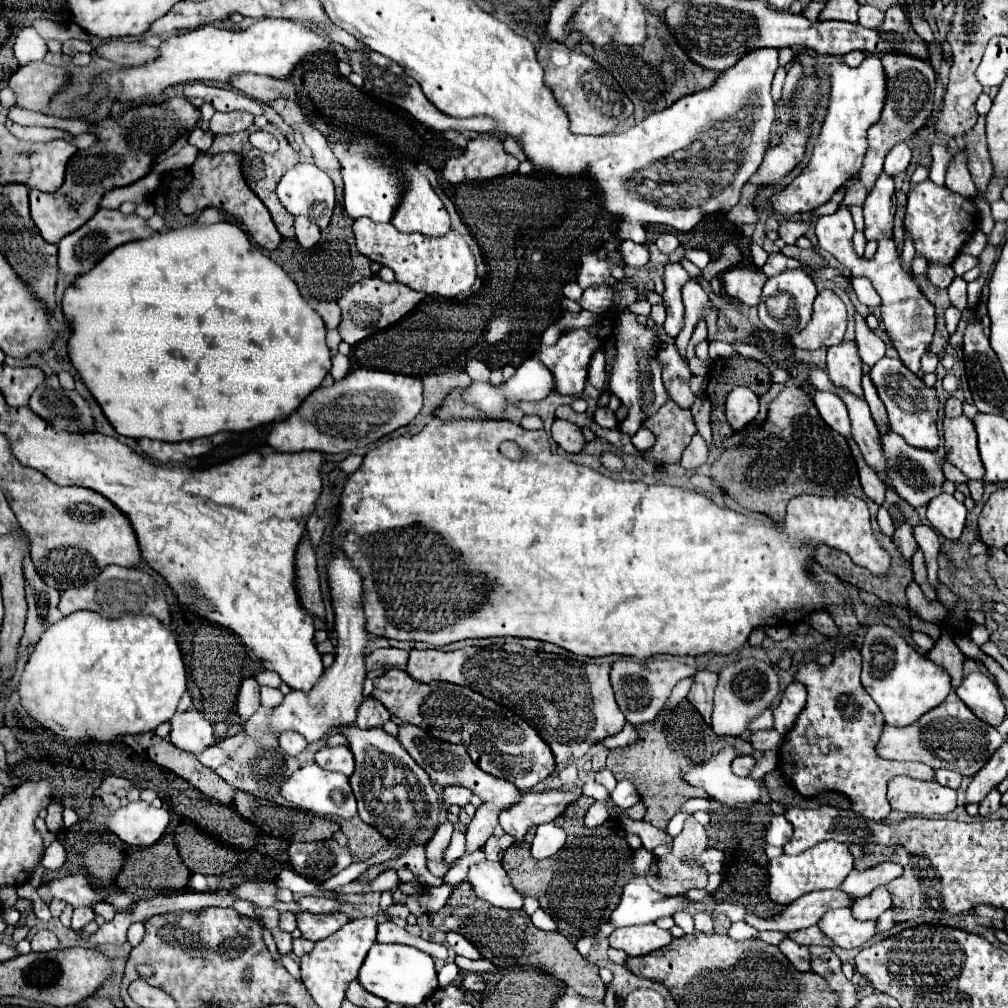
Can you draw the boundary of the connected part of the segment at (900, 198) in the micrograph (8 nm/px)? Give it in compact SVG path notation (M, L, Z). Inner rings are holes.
M897 191L897 213L894 217L893 228L893 241L899 253L902 252L905 241L905 230L903 227L903 217L905 217L905 193L903 191Z

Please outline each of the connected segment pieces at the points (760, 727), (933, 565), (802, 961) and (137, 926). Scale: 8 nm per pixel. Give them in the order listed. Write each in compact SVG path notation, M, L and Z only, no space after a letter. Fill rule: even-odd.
M767 709L763 711L757 719L751 721L749 725L749 731L767 731L767 729L773 729L773 711Z
M915 525L913 535L917 545L925 553L927 561L927 583L937 591L937 555L939 555L939 539L937 533L929 525Z
M785 937L779 943L779 949L785 953L785 957L795 965L797 971L811 971L811 953L805 945L795 943L793 939Z
M133 923L133 925L129 927L127 939L129 939L131 945L139 945L139 941L143 939L143 935L145 935L145 925L143 925L143 923Z

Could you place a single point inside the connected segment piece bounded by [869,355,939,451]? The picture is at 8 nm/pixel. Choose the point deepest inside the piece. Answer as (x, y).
(912, 407)

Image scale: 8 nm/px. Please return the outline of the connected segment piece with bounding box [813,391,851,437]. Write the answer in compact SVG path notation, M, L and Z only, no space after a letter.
M817 391L813 397L821 417L825 419L825 423L835 429L837 433L841 433L843 437L851 437L851 425L849 425L849 415L847 415L847 407L845 403L827 391Z

